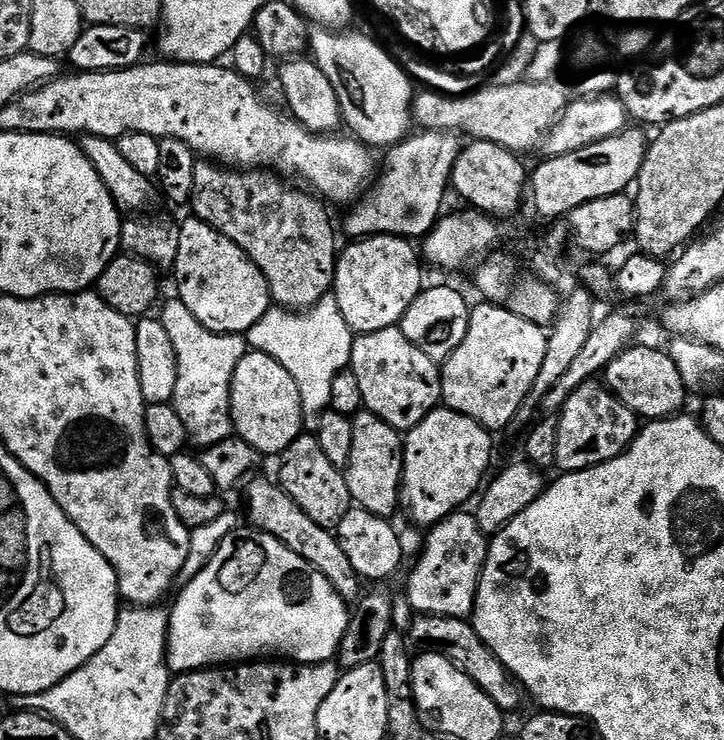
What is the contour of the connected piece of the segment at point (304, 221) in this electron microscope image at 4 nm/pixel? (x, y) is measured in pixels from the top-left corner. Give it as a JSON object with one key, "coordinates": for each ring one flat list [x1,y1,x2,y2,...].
{"coordinates":[[200,162,197,163,194,170,194,190,192,191,192,199,190,201,191,215,195,219,206,222,214,230,221,232,226,238,230,238,230,242,234,242,243,250,250,258,250,262,254,262,254,266,258,266,258,270,262,270,262,274,268,283,268,289,272,295,273,305,286,308,290,312,304,312,308,308,313,308,323,296,329,295,333,291,336,283,336,261,338,259,338,247,336,248,336,228,332,225,332,220,328,217,329,209,326,207,325,201,311,191,303,190,299,192,296,188,291,188,287,179,281,178,272,170,233,170,227,166,221,166,216,162]]}

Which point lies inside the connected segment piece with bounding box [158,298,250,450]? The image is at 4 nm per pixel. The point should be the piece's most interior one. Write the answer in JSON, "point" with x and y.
{"point":[206,360]}

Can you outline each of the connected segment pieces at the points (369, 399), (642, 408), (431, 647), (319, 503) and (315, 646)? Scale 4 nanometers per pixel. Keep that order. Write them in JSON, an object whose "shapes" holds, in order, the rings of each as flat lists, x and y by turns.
{"shapes":[[[399,327,357,335,352,342,350,371,354,374,354,378,358,378,364,408,378,414,382,422,394,426,402,434,422,423,441,403,440,368,437,361,426,358,426,354,422,354,422,350,418,350,418,346,414,346,414,342,410,342,410,338,406,338,406,334,402,334]],[[630,346,622,354,618,354,618,358,609,362,602,373,603,383,631,412,645,421,667,420,669,416,683,413,690,391,669,353,664,350,659,352,656,348,636,347]],[[417,615,412,621,410,640,413,645,421,644,419,647,423,651,433,652,454,662,454,666,461,668,500,707,501,712,511,714,523,710,526,701,524,689,513,676,509,676,504,663,496,657,494,650,490,650,490,646,482,642,476,628,467,619]],[[302,434,286,451,278,457,280,477,278,483,301,510,310,518,310,522,318,522,318,526,334,530,346,518,346,514,354,507,352,495,346,486,346,478,342,469,334,466,330,458,318,446,318,438,314,434]],[[245,526,228,535,214,558,183,585,168,617,168,666,173,673,235,666,257,658,326,664,339,653,349,605,310,562,268,532]]]}

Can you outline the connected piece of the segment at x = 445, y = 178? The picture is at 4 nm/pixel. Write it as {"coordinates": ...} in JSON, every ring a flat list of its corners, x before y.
{"coordinates":[[417,131,398,144,387,149,388,156,382,160,382,171,375,177,374,186,369,187,355,204,347,209,348,217,344,220,344,228,352,238,370,236,403,236,405,238,423,238,431,232,436,221,442,215,440,207,444,204,444,195,449,195,449,184,452,178,452,167,465,146,459,135,451,132]]}

